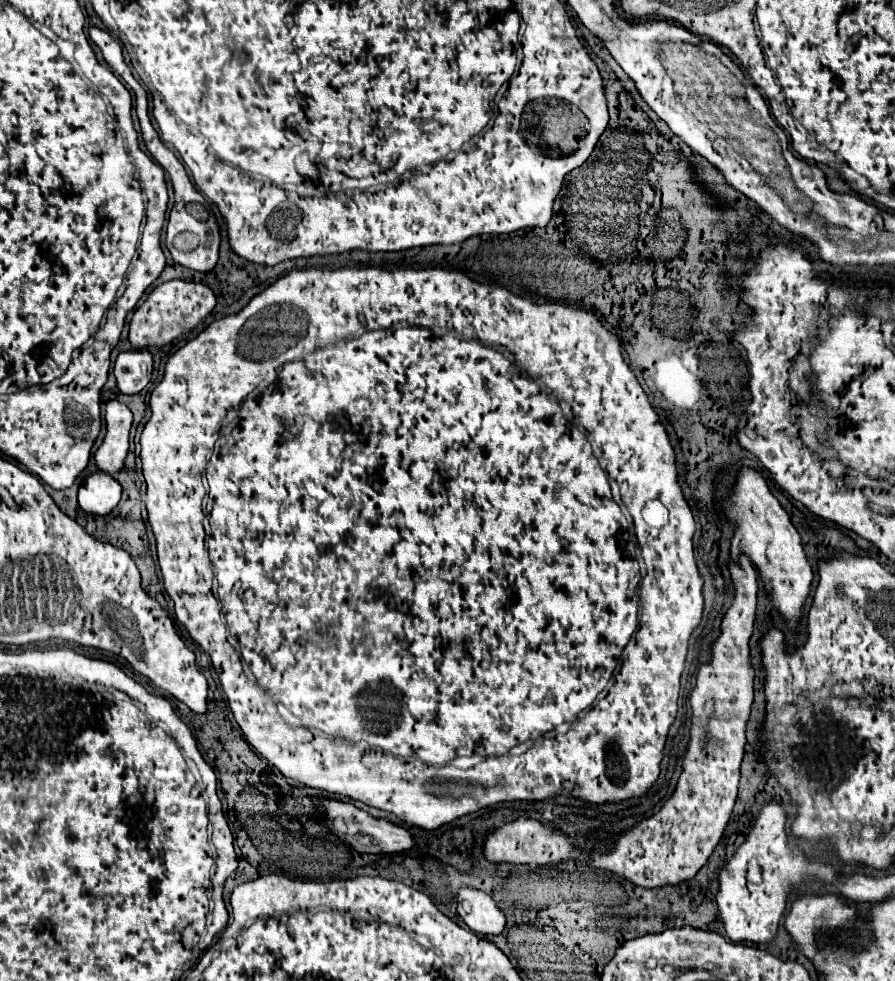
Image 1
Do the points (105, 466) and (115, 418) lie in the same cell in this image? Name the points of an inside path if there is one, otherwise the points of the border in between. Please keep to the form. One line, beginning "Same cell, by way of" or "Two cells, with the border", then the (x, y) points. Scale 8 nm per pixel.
Same cell, by way of (110, 442)

